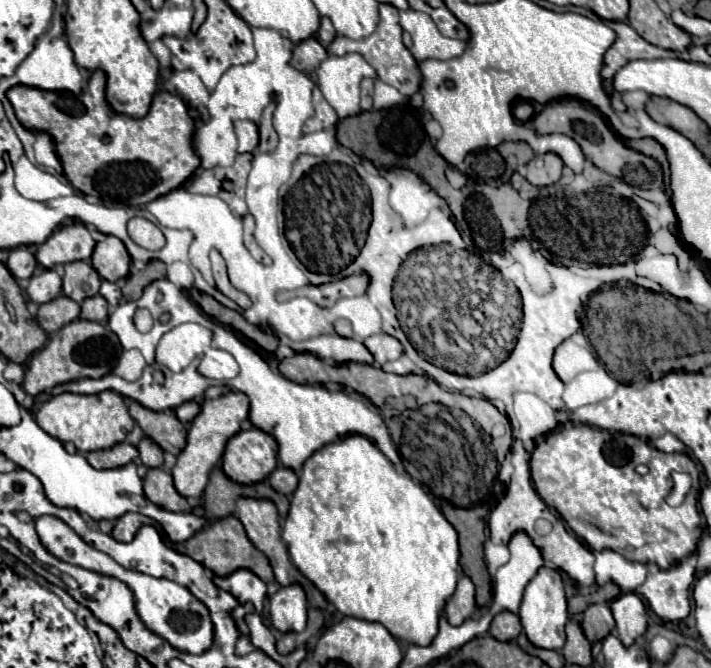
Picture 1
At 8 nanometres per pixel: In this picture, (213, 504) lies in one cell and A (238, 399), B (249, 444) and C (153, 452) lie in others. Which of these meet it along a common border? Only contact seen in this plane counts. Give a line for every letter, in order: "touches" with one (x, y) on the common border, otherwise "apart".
A: touches (208, 479)
B: touches (238, 481)
C: apart

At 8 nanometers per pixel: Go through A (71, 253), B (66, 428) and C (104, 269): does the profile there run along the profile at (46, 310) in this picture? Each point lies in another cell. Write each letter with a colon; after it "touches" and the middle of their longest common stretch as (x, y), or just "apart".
A: apart
B: apart
C: apart

